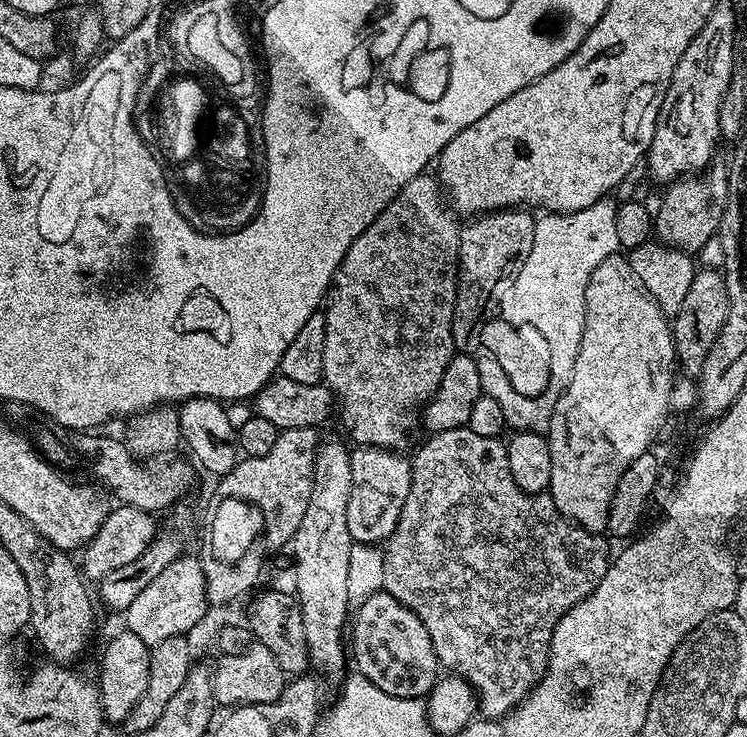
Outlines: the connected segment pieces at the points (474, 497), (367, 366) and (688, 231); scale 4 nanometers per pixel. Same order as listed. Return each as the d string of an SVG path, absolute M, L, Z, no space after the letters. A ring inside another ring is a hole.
M465 426L463 428L455 428L454 430L446 430L445 432L433 432L427 437L429 440L421 446L416 452L416 460L411 461L412 477L410 478L410 490L406 496L405 505L402 506L401 517L398 518L397 526L386 540L383 545L384 550L384 587L383 591L389 592L394 598L398 598L398 602L402 602L402 606L406 606L410 610L416 611L418 618L422 618L422 622L426 626L426 630L430 634L430 642L434 646L434 654L436 655L439 667L447 670L453 676L460 676L464 679L476 692L476 699L479 701L479 715L484 718L495 718L498 716L504 716L506 713L511 712L533 688L536 687L536 683L544 677L544 671L548 665L548 647L550 646L550 638L552 632L556 628L556 623L560 621L560 618L565 616L573 606L578 602L582 602L593 590L598 586L598 582L606 574L608 565L610 563L610 552L608 556L608 544L609 541L605 539L599 532L587 532L585 528L580 528L572 521L567 520L565 516L560 515L560 511L554 506L551 495L548 494L533 494L530 492L524 492L514 482L514 478L510 474L510 462L508 461L508 450L503 439L495 440L492 436L483 436L480 432L475 432L472 426Z
M417 174L408 183L401 187L380 209L378 218L358 234L356 241L346 250L346 258L338 266L332 284L328 288L327 297L322 305L324 325L326 326L326 347L322 350L323 383L332 389L332 395L338 401L338 416L344 423L346 431L352 435L351 443L356 446L369 448L382 448L391 450L404 450L412 440L412 435L422 424L421 408L438 390L438 382L442 382L442 374L446 374L446 366L451 362L457 351L456 343L452 337L452 319L454 318L454 302L456 301L456 269L460 267L460 229L456 224L457 217L446 207L445 197L438 183L437 177Z
M713 162L691 178L673 180L663 189L661 208L654 215L655 239L679 252L698 254L719 233L727 205L728 170L723 163Z

